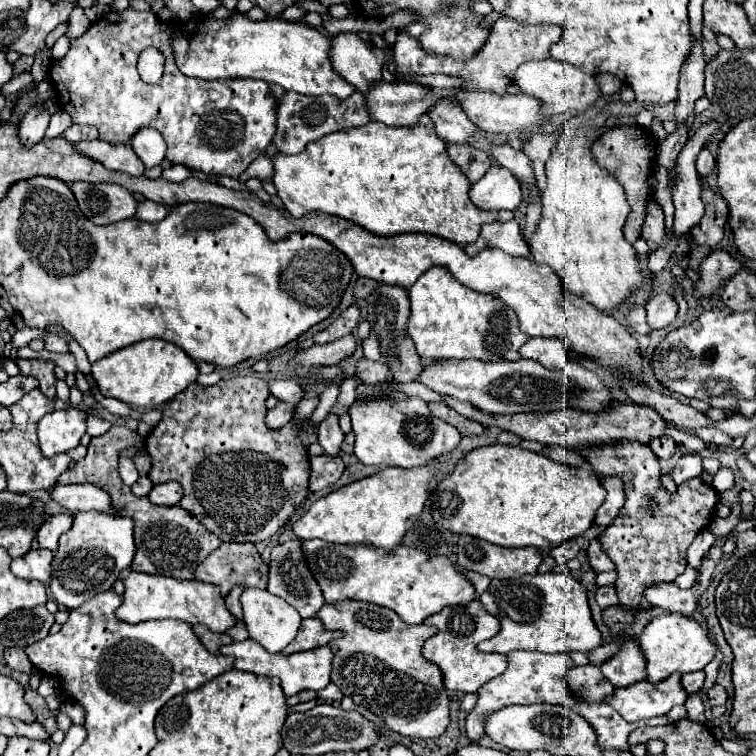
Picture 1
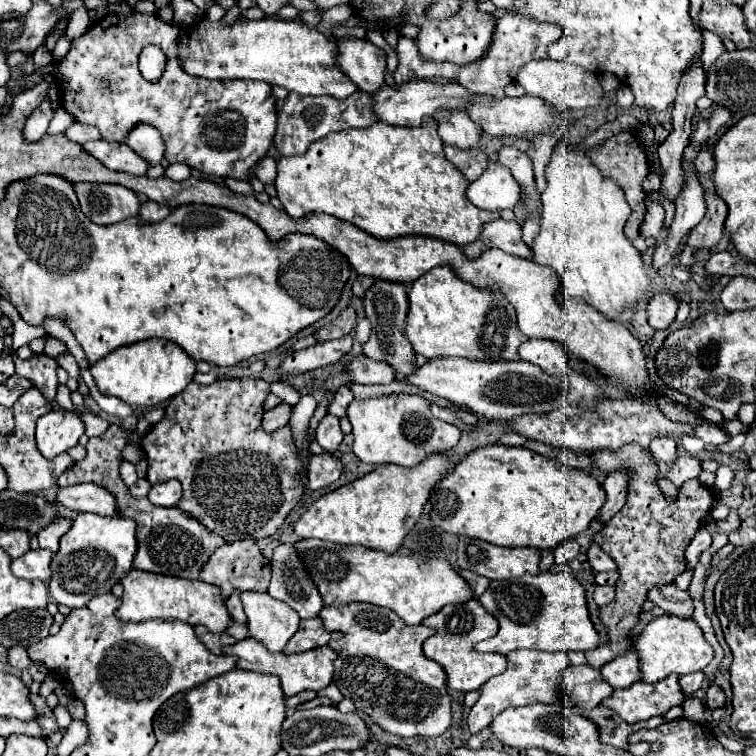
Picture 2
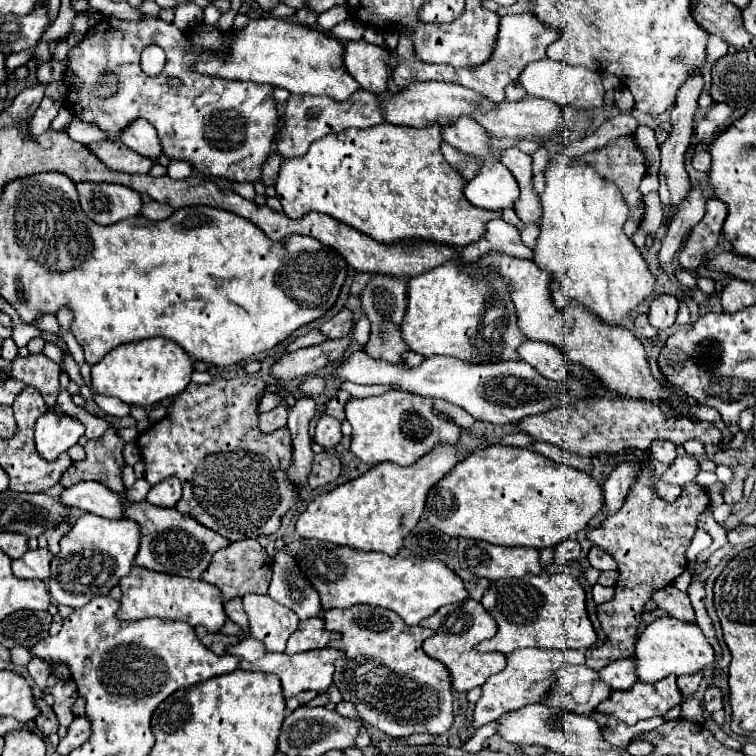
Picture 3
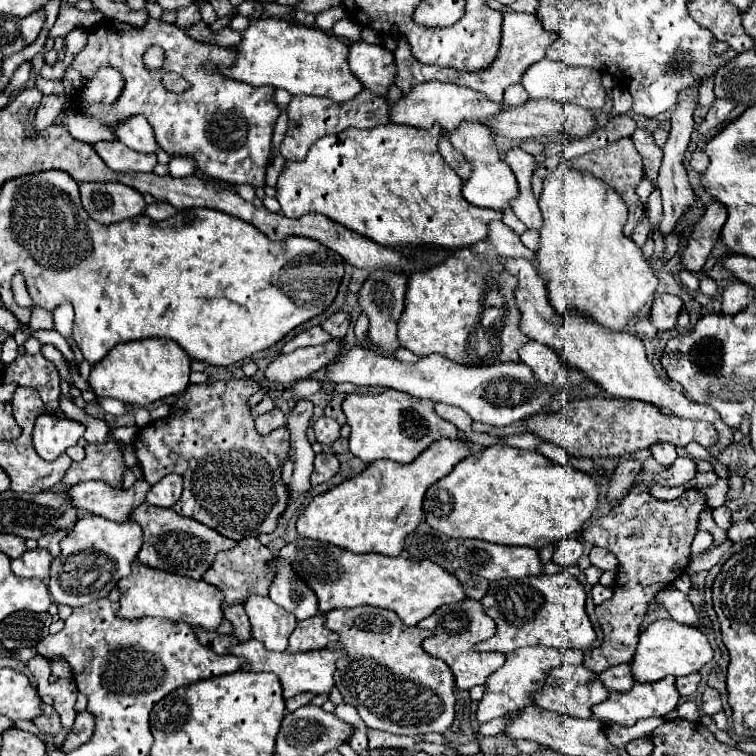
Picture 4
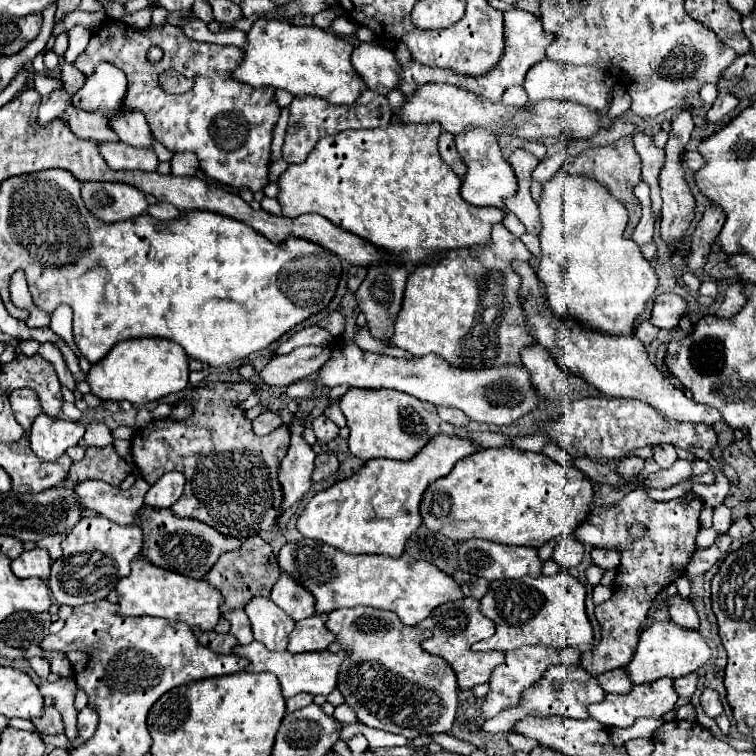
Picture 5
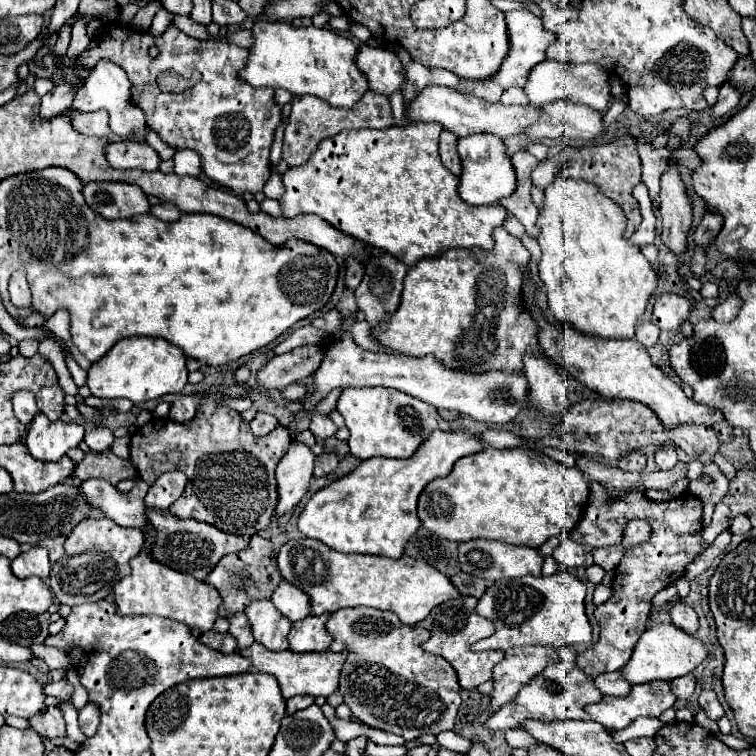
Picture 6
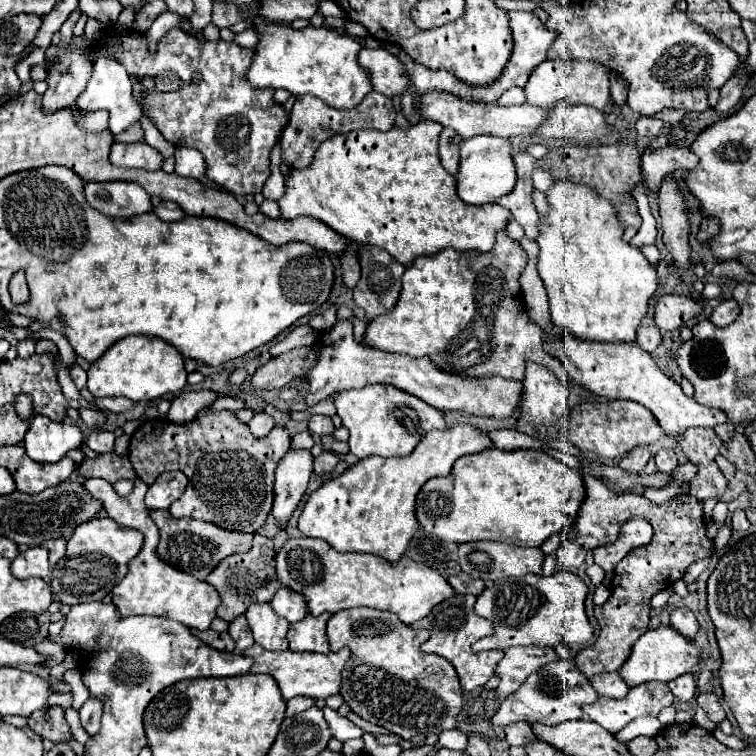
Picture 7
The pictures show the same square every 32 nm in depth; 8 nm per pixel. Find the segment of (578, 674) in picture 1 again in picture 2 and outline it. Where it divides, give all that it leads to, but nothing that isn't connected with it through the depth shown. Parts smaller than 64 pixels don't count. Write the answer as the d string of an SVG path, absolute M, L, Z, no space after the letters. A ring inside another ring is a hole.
M568 666L562 672L562 702L572 708L596 708L610 694L612 688L592 666Z

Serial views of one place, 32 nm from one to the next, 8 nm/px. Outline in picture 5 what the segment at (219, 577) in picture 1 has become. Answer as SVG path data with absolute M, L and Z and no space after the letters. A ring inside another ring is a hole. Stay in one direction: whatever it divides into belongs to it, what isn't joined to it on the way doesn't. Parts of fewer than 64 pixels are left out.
M250 536L248 540L244 540L240 550L222 554L204 580L222 592L224 608L220 610L224 614L232 608L244 608L256 596L268 598L278 578L280 578L280 568L276 562L276 554L272 552L272 546L260 536Z

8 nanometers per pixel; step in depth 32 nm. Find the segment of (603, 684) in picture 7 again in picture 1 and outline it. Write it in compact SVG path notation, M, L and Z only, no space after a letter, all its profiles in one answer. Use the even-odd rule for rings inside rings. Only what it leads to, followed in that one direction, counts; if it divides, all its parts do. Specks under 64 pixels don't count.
M624 640L620 652L606 660L600 670L614 688L626 688L634 682L644 680L644 656L634 640Z

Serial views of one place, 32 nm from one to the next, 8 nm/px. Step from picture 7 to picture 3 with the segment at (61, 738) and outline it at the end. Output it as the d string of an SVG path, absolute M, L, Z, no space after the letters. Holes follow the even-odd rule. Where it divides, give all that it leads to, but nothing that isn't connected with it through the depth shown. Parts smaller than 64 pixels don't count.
M38 700L38 708L42 710L40 712L40 716L34 720L36 722L36 726L38 726L38 730L44 734L44 736L50 736L50 734L54 734L54 732L58 732L58 718L56 718L56 714L54 714L54 710L44 702L44 700Z

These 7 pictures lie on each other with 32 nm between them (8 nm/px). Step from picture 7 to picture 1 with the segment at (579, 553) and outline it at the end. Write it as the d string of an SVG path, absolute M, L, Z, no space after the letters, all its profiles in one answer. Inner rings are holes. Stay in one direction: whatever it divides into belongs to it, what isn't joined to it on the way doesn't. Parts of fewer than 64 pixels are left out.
M568 540L568 542L564 542L564 544L560 544L560 546L556 546L554 550L552 550L552 556L554 556L554 560L556 560L556 564L566 564L568 560L572 560L572 558L576 558L576 554L578 554L578 544L576 544L576 540Z

